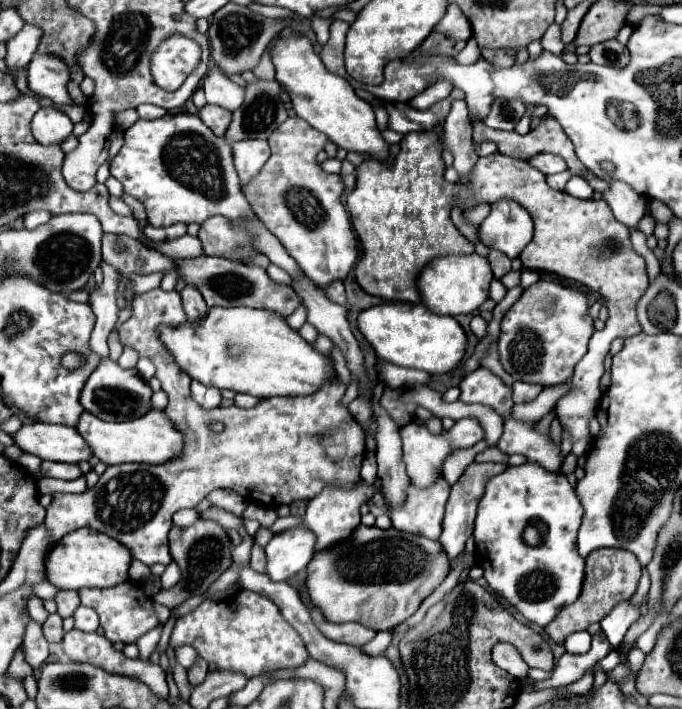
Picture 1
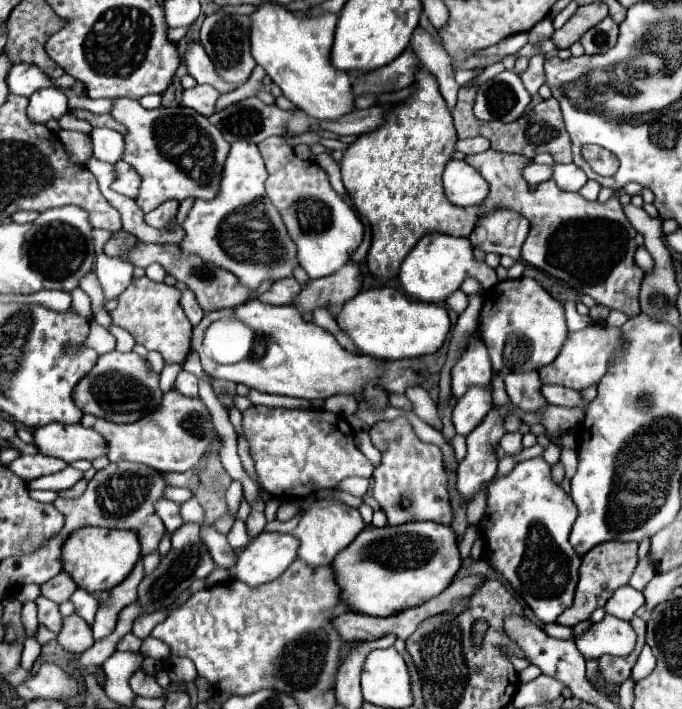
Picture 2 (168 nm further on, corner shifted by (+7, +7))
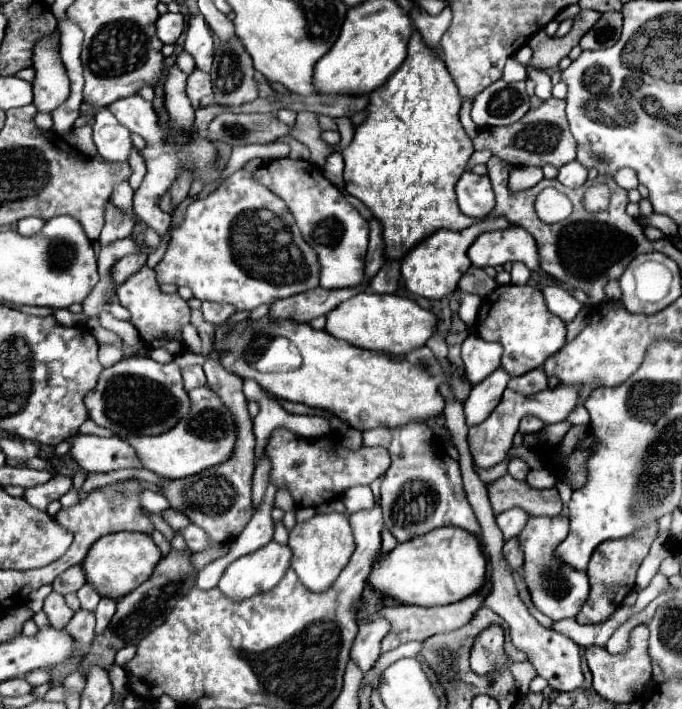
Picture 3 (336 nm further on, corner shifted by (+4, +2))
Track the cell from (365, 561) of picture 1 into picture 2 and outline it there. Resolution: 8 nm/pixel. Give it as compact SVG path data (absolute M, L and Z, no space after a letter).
M423 521L423 523L405 523L397 527L387 525L383 529L367 525L351 543L351 547L347 547L347 551L341 551L335 557L335 563L331 567L335 569L335 581L343 591L341 601L347 603L351 611L383 617L395 615L409 607L419 607L421 603L427 603L435 595L443 593L455 579L457 571L461 569L461 563L463 561L457 547L457 533L449 525Z

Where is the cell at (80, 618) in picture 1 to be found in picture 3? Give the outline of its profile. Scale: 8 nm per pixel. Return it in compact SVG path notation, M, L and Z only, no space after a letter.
M90 584L82 586L82 588L76 592L76 596L78 596L78 600L80 600L80 606L82 606L84 610L90 610L90 612L94 612L96 606L98 606L98 602L100 602L100 596L96 594L96 590L94 590Z

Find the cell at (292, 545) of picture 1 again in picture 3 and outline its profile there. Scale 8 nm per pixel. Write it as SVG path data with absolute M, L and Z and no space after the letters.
M272 540L266 546L258 548L256 552L240 556L238 560L234 560L224 570L224 574L218 582L218 588L232 600L244 600L244 598L250 598L254 594L272 590L282 580L282 576L286 574L288 568L290 568L290 548L286 544L278 544Z

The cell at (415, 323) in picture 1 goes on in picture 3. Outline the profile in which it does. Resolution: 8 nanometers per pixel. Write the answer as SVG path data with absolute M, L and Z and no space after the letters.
M362 292L342 302L326 316L326 332L338 340L366 348L372 352L384 352L394 356L406 356L412 350L422 348L436 332L436 316L424 310L414 300L398 294L374 294Z

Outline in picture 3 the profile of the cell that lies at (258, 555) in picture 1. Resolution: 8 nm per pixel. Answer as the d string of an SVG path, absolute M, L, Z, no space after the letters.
M262 456L262 460L258 462L258 466L254 470L254 482L252 482L252 506L254 506L254 510L258 510L258 506L264 500L266 486L268 486L268 472L270 472L270 462L266 456Z

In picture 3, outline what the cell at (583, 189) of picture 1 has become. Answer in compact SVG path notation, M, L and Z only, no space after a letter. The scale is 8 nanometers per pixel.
M576 160L570 162L570 164L564 164L564 166L560 168L560 172L558 172L558 180L560 180L564 186L568 186L568 188L578 188L578 186L582 186L582 184L586 182L586 176L588 176L586 168L580 166Z

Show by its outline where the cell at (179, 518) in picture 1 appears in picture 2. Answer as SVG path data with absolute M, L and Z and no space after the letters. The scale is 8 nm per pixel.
M159 499L155 503L155 513L161 517L163 525L167 527L169 533L177 531L179 525L183 525L183 519L179 517L179 505L173 503L173 501L167 501L167 499Z

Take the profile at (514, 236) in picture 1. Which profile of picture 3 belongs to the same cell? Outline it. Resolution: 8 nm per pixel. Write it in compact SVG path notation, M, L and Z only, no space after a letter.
M510 226L506 230L494 230L480 234L468 256L474 266L498 266L506 262L522 262L530 270L538 270L538 252L534 238L520 226Z

